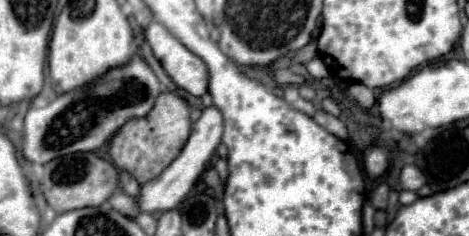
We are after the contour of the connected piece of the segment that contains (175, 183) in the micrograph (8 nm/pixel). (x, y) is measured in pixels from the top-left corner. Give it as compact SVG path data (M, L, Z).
M214 105L206 107L202 111L202 117L194 123L188 143L184 145L182 153L172 161L172 165L166 171L162 171L156 179L140 185L140 193L136 195L136 203L138 203L138 209L142 213L162 213L162 211L170 211L170 209L176 209L184 201L184 197L188 195L188 191L192 189L192 185L198 181L198 177L206 169L212 153L220 145L222 127L224 125L222 125L222 113L220 113L220 109L214 107Z

